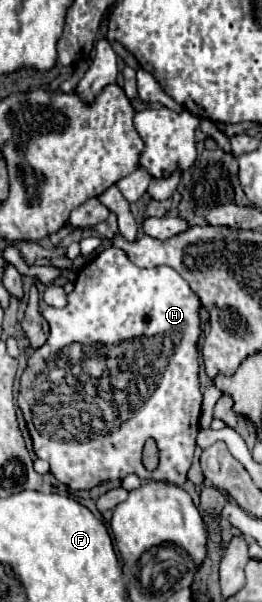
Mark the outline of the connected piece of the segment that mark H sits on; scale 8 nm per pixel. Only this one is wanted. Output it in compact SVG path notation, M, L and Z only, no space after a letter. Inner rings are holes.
M105 247L99 251L99 255L87 263L75 279L75 289L69 293L69 303L63 309L55 309L55 307L47 307L43 311L43 317L49 321L51 325L51 335L45 341L43 347L35 349L27 361L27 367L21 375L19 381L19 409L23 413L23 419L27 423L31 441L33 441L33 451L39 459L45 459L51 467L51 473L65 483L71 491L79 491L79 489L93 489L95 485L99 485L101 481L111 481L111 479L123 479L129 473L135 473L139 479L153 479L153 481L167 481L173 485L183 485L187 481L187 471L191 467L193 461L193 451L195 451L195 437L199 433L199 413L201 413L201 391L199 391L199 355L197 355L197 337L199 337L199 297L189 289L187 281L171 267L167 265L159 265L159 267L137 267L135 263L131 263L131 259L127 257L127 253L119 247ZM77 345L77 359L73 361L73 353L71 347ZM153 437L159 453L161 453L161 461L159 467L155 471L145 471L143 463L141 463L141 447L145 445L145 441Z

